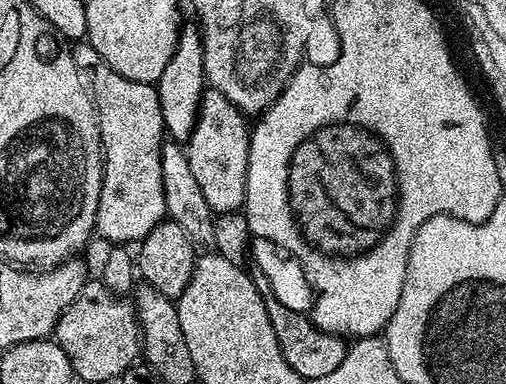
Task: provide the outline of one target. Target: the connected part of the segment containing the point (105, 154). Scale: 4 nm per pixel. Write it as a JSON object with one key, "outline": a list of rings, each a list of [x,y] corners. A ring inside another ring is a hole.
{"outline":[[[80,39],[76,46],[71,46],[70,52],[77,69],[81,71],[89,69],[92,72],[90,92],[96,103],[96,118],[100,124],[104,178],[98,199],[95,232],[99,236],[101,233],[106,240],[112,241],[108,243],[128,243],[124,241],[139,243],[158,222],[165,220],[168,212],[162,183],[162,163],[160,162],[160,149],[166,140],[166,130],[162,119],[160,97],[156,94],[156,85],[138,83],[134,79],[126,79],[118,75],[100,58],[98,51],[94,51],[94,47],[89,45],[87,40]]]}

